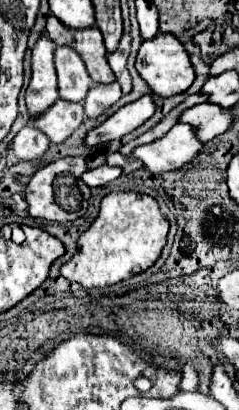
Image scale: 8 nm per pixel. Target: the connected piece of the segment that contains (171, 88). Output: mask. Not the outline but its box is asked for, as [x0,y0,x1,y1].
[135,34,195,96]

